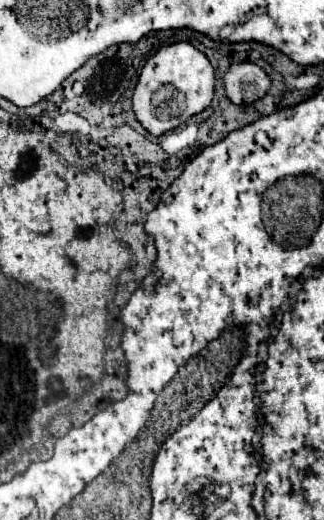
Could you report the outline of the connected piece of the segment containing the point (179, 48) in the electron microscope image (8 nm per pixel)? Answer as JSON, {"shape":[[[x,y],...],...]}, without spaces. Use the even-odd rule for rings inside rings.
{"shape":[[[171,43],[161,47],[145,63],[133,91],[133,111],[137,121],[155,137],[179,127],[189,117],[209,107],[215,89],[215,71],[209,59],[191,43]]]}

